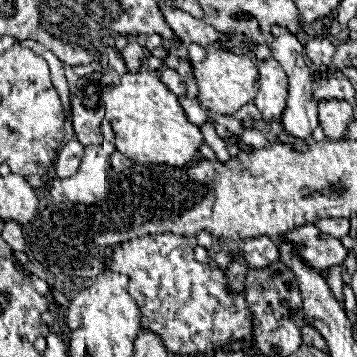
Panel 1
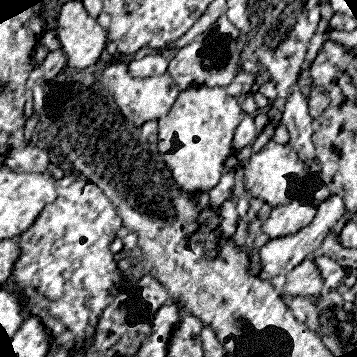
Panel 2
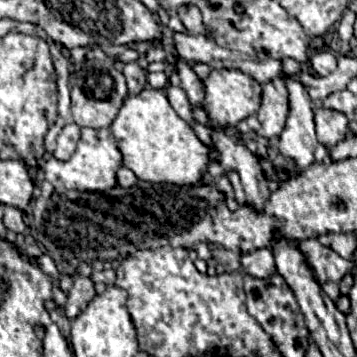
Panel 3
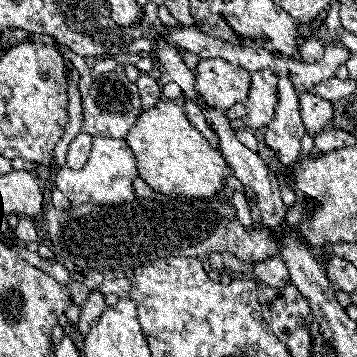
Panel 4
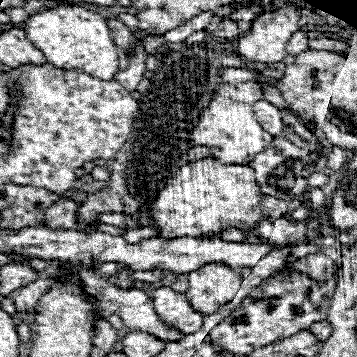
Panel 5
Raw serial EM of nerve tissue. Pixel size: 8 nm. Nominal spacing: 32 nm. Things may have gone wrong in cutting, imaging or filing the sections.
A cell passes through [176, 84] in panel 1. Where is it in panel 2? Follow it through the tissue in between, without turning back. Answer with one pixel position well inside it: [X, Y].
[245, 133]

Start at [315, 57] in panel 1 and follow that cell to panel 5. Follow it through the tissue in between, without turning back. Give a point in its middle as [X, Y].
[203, 353]

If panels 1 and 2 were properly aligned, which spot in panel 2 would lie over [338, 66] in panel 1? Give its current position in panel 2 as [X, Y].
[347, 259]

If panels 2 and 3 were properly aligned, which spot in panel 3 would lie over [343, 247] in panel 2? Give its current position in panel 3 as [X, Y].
[326, 79]

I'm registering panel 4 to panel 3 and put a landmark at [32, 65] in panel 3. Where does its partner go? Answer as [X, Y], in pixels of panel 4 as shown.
[45, 76]

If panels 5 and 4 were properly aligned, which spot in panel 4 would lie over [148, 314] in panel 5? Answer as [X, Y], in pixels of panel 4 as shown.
[281, 121]

